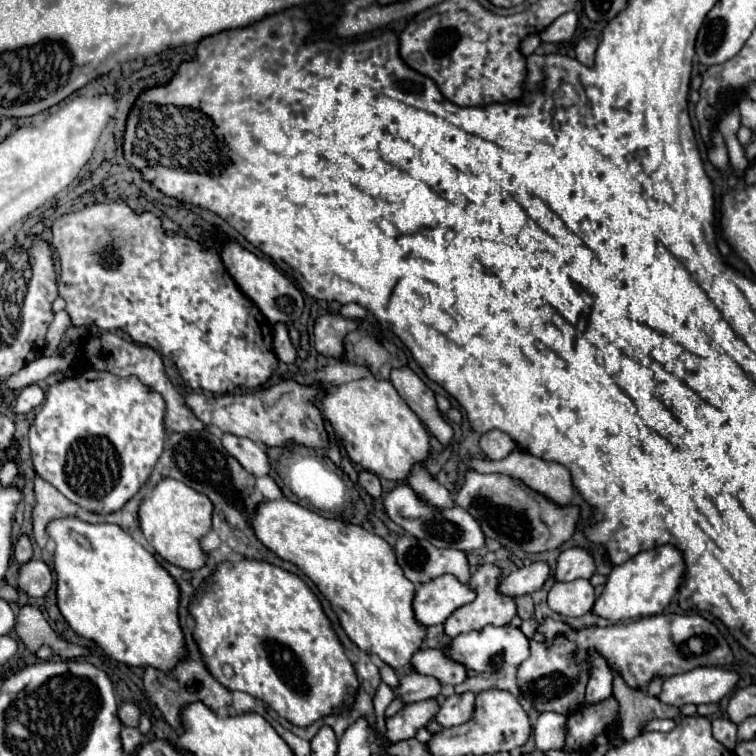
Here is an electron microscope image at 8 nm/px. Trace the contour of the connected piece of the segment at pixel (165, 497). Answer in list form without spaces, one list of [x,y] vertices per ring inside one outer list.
[[[162,479],[152,495],[146,497],[138,507],[140,531],[154,547],[154,551],[168,563],[194,571],[206,563],[206,553],[200,547],[200,537],[204,537],[212,527],[212,503],[202,493],[176,479]]]

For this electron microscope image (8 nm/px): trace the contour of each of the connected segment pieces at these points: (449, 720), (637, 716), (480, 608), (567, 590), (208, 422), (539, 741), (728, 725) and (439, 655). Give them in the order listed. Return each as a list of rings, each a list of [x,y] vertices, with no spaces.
[[[472,691],[446,697],[444,703],[440,705],[440,711],[436,713],[436,721],[442,727],[456,727],[470,721],[472,711],[474,711],[474,697],[476,695]]]
[[[614,675],[614,699],[618,701],[618,723],[624,741],[632,741],[644,729],[644,725],[652,719],[678,719],[682,715],[696,715],[694,705],[686,705],[682,709],[662,705],[656,697],[648,697],[640,689],[630,689],[624,679]]]
[[[482,565],[478,567],[478,571],[470,577],[468,587],[476,593],[476,599],[468,605],[462,605],[460,609],[456,609],[446,621],[444,621],[444,633],[448,637],[456,637],[460,633],[468,633],[468,631],[478,631],[486,625],[508,625],[510,619],[516,615],[516,603],[510,597],[504,597],[498,593],[498,581],[500,581],[500,569],[494,565]]]
[[[574,579],[570,583],[554,583],[548,591],[548,605],[554,613],[564,617],[580,617],[592,609],[596,601],[594,587],[588,579]]]
[[[288,381],[262,389],[258,393],[218,395],[214,399],[212,397],[206,399],[204,393],[192,391],[184,397],[184,403],[186,407],[192,409],[196,419],[200,419],[206,427],[216,425],[222,433],[248,437],[268,447],[284,447],[286,441],[296,441],[312,449],[324,449],[328,445],[328,435],[322,425],[320,409],[314,403],[320,397],[322,397],[320,387],[302,387],[294,381]]]
[[[540,713],[534,725],[536,749],[546,753],[550,749],[562,749],[566,741],[566,719],[560,713]]]
[[[714,719],[712,721],[712,731],[714,737],[726,747],[726,749],[734,749],[736,747],[736,725],[728,719]]]
[[[426,649],[412,655],[412,669],[420,675],[428,675],[440,681],[442,689],[452,689],[466,679],[466,669],[446,657],[442,649]]]

